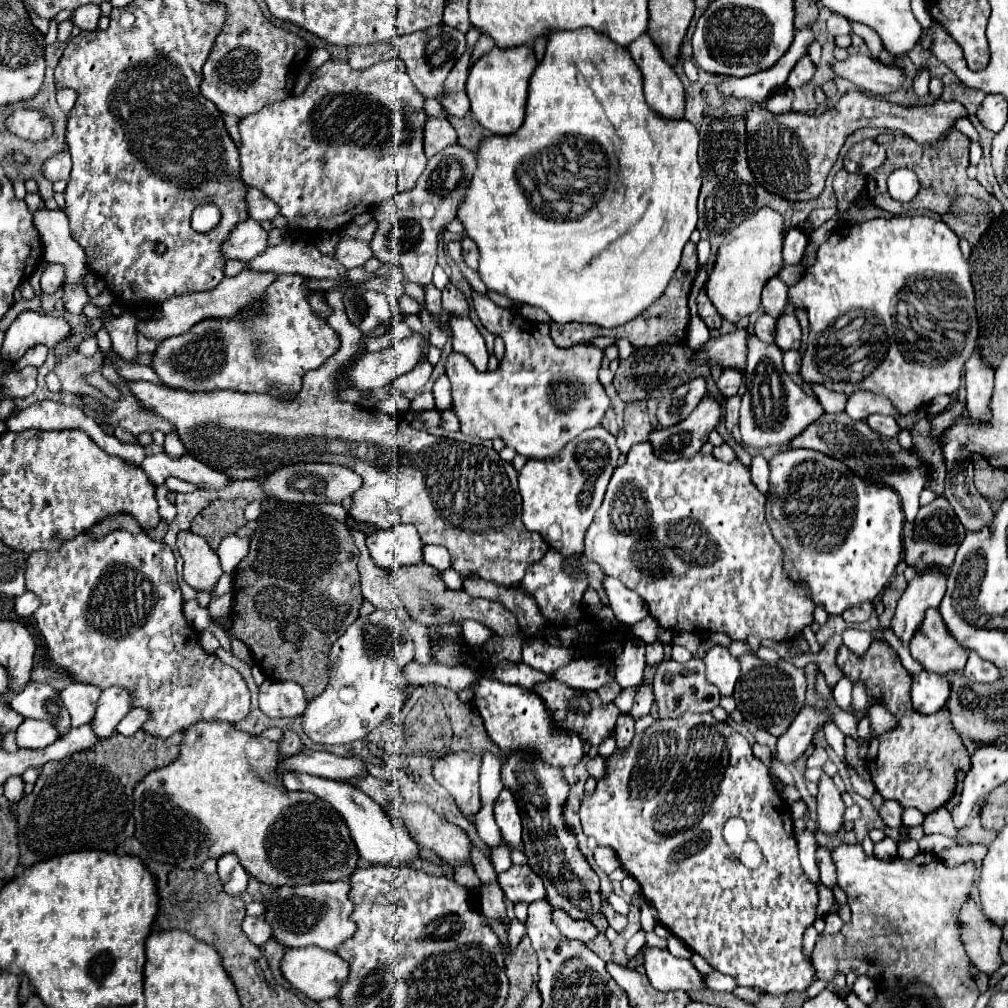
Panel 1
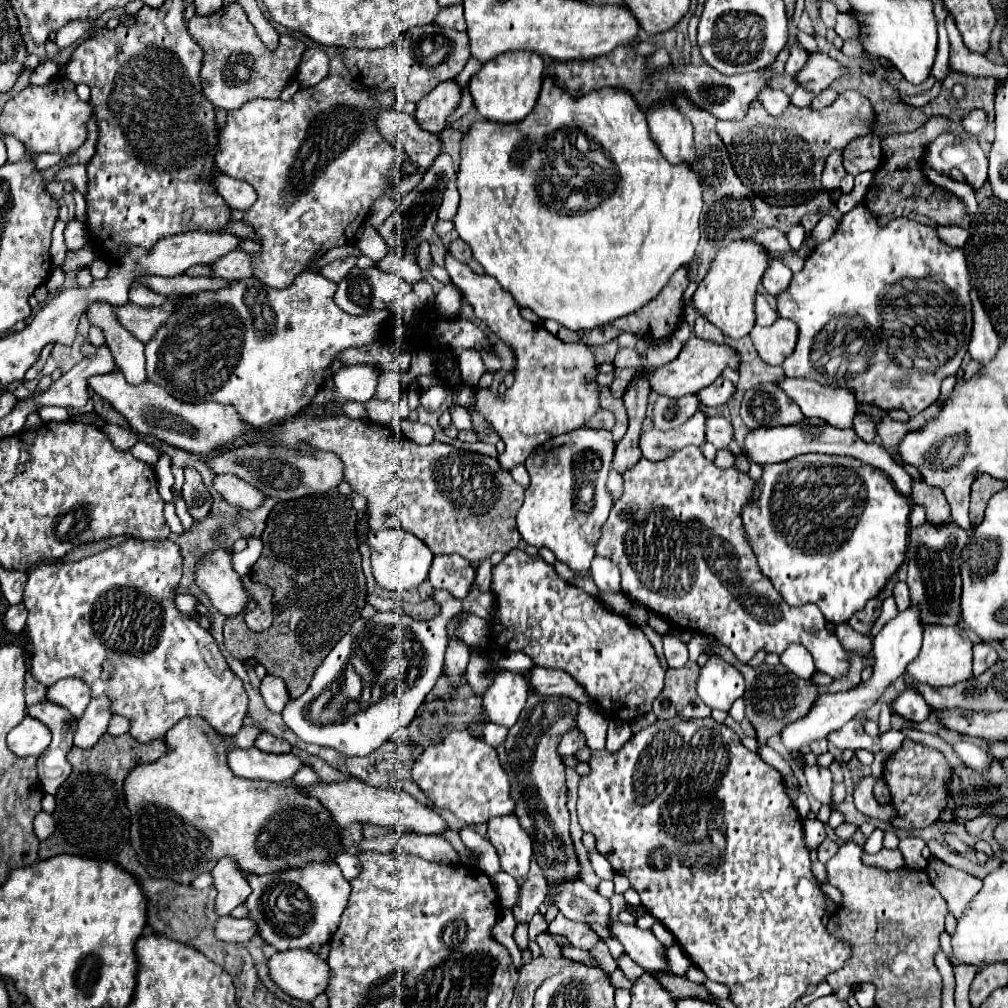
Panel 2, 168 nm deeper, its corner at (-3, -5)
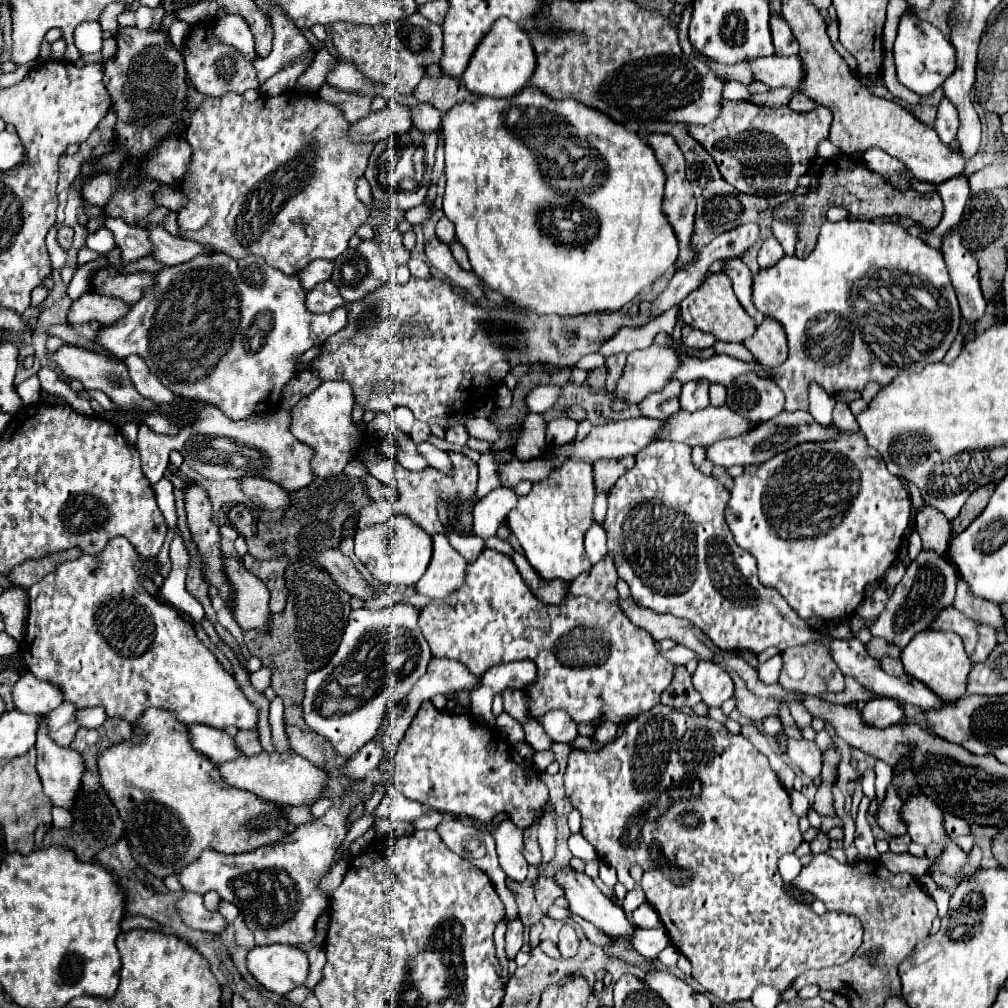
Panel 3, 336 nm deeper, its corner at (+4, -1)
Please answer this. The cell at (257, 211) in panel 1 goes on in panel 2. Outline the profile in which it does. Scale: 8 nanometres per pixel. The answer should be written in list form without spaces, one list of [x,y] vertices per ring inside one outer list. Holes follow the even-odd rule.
[[[215,173],[213,175],[215,179],[215,187],[217,187],[217,193],[227,201],[231,203],[233,209],[237,211],[247,211],[253,207],[253,203],[257,201],[257,193],[251,185],[247,185],[245,181],[237,181],[229,175],[219,175]]]

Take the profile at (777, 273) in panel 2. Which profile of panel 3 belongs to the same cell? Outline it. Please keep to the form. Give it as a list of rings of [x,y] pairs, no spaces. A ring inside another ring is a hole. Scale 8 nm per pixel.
[[[774,235],[766,237],[764,243],[762,243],[762,247],[760,247],[760,251],[758,251],[758,265],[762,269],[766,269],[766,267],[776,265],[782,257],[784,257],[784,251],[782,251],[780,243],[776,241],[776,237]]]

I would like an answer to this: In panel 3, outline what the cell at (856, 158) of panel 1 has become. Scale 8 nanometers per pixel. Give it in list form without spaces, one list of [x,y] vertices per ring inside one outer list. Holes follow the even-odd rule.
[[[828,139],[822,141],[822,143],[818,145],[818,149],[816,149],[816,155],[818,155],[818,157],[824,157],[824,159],[832,159],[832,157],[836,157],[838,153],[840,153],[840,149],[834,147]]]

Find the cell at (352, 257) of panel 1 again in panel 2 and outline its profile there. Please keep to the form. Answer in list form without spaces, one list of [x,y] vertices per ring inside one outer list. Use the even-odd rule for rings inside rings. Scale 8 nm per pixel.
[[[349,255],[349,257],[343,257],[343,259],[337,259],[333,263],[329,263],[327,267],[323,267],[319,273],[323,277],[327,277],[329,281],[333,283],[339,283],[343,277],[349,275],[349,271],[357,265],[357,255]]]

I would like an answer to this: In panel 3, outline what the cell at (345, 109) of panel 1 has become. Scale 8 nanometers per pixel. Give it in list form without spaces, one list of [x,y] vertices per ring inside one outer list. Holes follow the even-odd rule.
[[[290,91],[284,95],[276,95],[276,97],[260,95],[254,103],[246,103],[244,97],[238,93],[228,93],[220,99],[206,97],[202,101],[202,105],[190,113],[188,127],[186,127],[186,141],[192,147],[192,157],[190,157],[190,165],[188,165],[188,175],[184,175],[184,187],[180,187],[180,191],[188,197],[188,203],[178,211],[178,237],[184,237],[184,239],[196,241],[196,243],[204,243],[204,247],[208,247],[210,251],[228,253],[234,259],[242,259],[250,253],[262,255],[272,267],[282,269],[286,275],[298,275],[298,271],[304,269],[314,259],[330,259],[330,261],[336,259],[338,255],[342,255],[348,249],[350,237],[356,233],[356,229],[360,225],[364,225],[364,219],[368,219],[368,207],[356,197],[354,181],[360,175],[364,175],[366,163],[368,163],[368,157],[370,157],[374,145],[372,143],[354,145],[346,135],[348,127],[350,125],[348,125],[348,121],[344,121],[340,109],[330,103],[324,103],[322,99],[318,99],[318,95]]]

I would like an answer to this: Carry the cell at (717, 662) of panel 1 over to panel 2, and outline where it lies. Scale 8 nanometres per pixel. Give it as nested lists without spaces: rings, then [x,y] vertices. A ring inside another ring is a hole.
[[[711,655],[709,661],[701,667],[697,693],[703,699],[703,703],[709,705],[711,709],[729,711],[733,701],[739,699],[743,691],[745,691],[743,675],[723,659]]]

